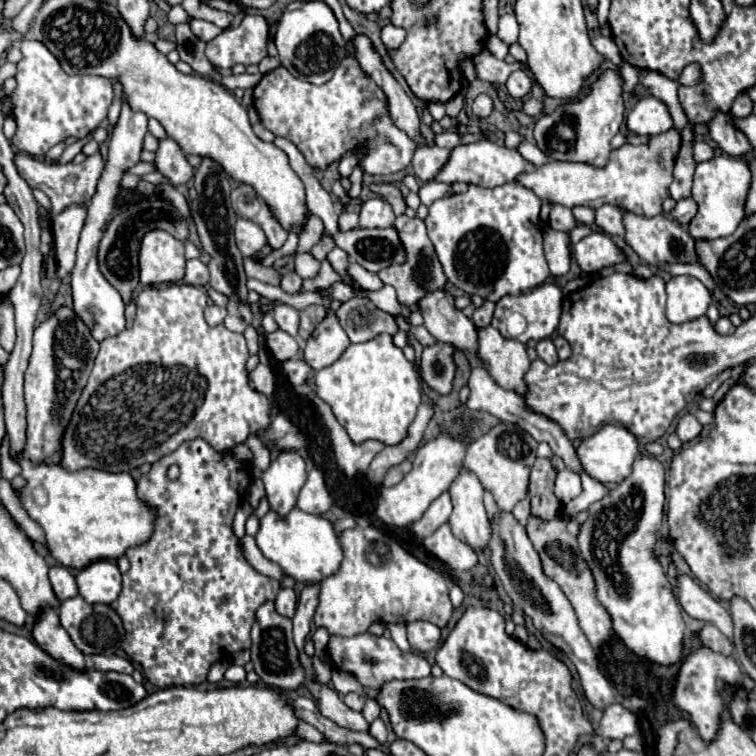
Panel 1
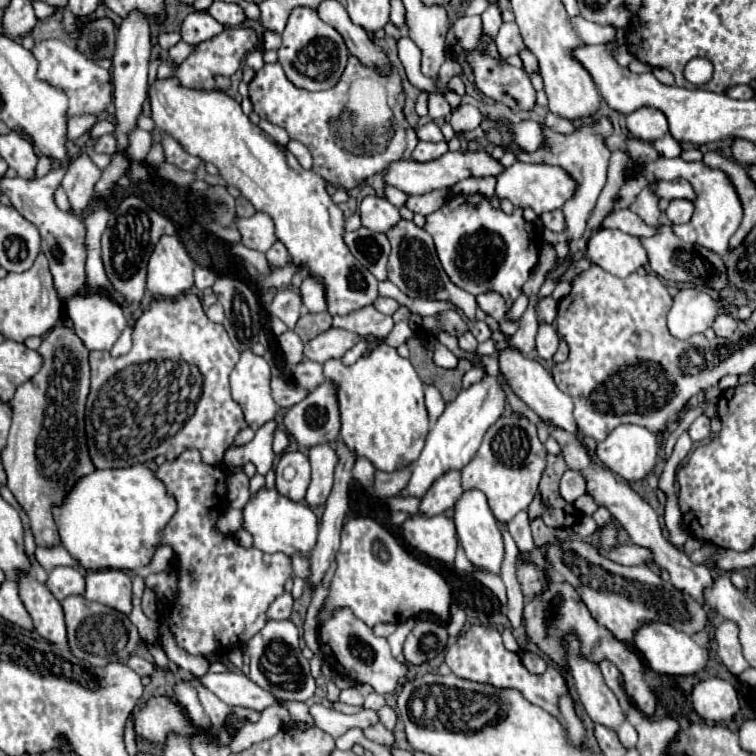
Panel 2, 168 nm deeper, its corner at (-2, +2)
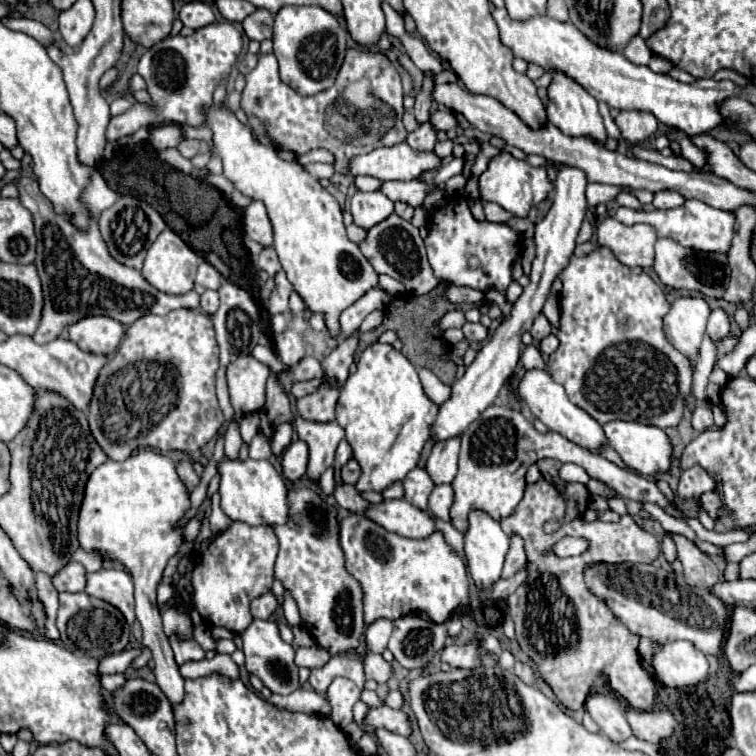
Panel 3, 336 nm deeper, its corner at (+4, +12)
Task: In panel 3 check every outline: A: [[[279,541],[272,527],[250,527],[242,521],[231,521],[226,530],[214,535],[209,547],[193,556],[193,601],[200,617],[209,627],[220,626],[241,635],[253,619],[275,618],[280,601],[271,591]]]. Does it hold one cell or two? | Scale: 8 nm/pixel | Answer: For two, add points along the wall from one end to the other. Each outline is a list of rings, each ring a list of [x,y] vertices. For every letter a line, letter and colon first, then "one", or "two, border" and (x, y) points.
A: two, border (269, 591), (259, 595), (250, 603), (249, 611), (253, 618)

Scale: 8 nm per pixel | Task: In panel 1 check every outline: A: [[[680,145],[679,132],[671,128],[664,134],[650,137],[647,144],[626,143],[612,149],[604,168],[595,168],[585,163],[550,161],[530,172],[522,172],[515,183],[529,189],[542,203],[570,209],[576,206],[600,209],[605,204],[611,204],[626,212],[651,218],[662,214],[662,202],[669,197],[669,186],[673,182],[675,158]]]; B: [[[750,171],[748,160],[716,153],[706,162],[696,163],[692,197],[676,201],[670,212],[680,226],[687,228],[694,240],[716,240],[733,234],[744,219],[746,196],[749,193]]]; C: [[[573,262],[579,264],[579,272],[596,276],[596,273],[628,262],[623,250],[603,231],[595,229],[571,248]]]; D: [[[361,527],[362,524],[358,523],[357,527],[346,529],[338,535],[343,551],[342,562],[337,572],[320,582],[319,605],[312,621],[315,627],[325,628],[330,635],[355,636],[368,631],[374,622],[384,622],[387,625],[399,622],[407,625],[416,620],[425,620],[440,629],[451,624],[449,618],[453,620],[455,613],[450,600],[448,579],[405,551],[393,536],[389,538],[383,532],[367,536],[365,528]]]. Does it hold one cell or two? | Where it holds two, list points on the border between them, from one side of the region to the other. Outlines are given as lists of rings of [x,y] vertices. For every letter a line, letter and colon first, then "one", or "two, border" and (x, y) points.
A: one
B: two, border (692, 196), (697, 209), (696, 214), (687, 224), (687, 227)
C: one
D: one

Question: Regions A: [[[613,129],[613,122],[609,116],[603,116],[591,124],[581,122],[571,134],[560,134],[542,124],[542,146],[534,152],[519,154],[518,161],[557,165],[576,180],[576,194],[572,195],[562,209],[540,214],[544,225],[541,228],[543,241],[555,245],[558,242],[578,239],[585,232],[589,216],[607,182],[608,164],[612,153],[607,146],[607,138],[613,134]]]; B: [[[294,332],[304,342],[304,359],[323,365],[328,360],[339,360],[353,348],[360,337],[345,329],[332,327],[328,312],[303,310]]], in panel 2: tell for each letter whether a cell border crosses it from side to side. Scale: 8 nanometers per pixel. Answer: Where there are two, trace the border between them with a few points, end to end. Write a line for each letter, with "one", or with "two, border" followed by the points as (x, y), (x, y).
A: two, border (562, 209), (565, 219), (564, 229), (557, 232), (543, 228)
B: two, border (332, 327), (328, 327), (304, 343)

